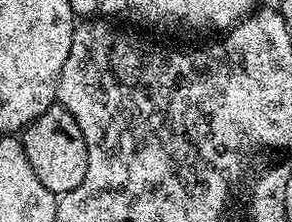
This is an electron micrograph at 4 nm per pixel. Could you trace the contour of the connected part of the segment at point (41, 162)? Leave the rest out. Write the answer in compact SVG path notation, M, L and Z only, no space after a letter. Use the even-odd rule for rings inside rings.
M49 106L35 122L21 131L20 137L24 156L28 156L28 164L32 164L32 172L36 172L37 179L48 192L61 196L72 192L72 188L84 180L84 172L88 172L88 144L84 144L80 124L76 124L76 118L64 106Z

